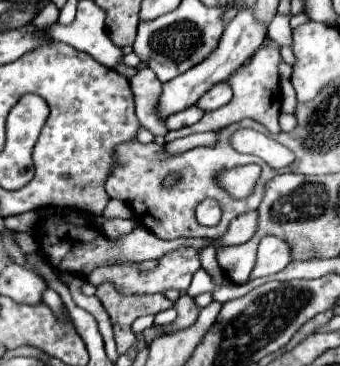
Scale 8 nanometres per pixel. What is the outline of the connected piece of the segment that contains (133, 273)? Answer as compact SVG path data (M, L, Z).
M180 247L179 249L160 257L157 260L157 267L149 273L139 273L135 267L121 267L121 265L111 265L111 267L97 267L95 271L89 273L87 281L93 285L101 285L103 281L113 281L115 287L123 293L133 293L133 295L143 295L143 293L163 293L165 289L179 289L187 291L191 285L191 277L197 269L201 268L199 260L199 250L193 247Z

